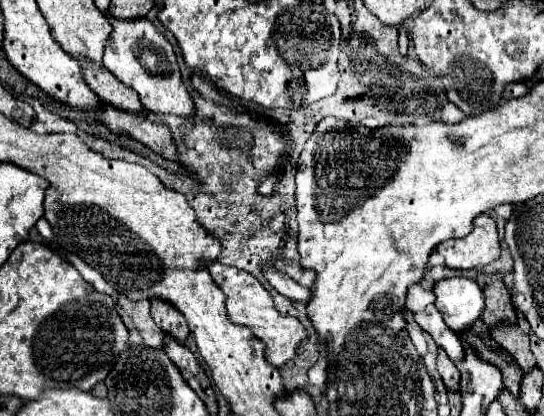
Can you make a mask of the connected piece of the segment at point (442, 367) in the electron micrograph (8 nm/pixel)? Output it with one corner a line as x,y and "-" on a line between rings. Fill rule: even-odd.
442,349
438,351
438,373
440,373
448,391
458,391
460,389
460,373

